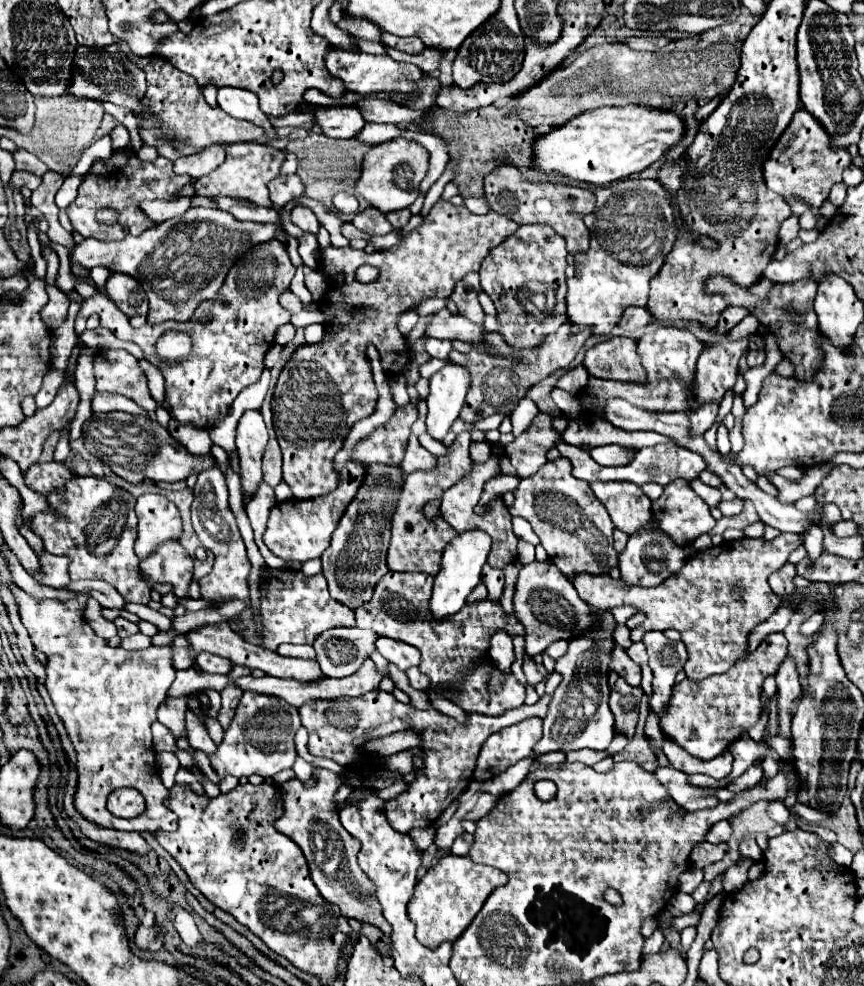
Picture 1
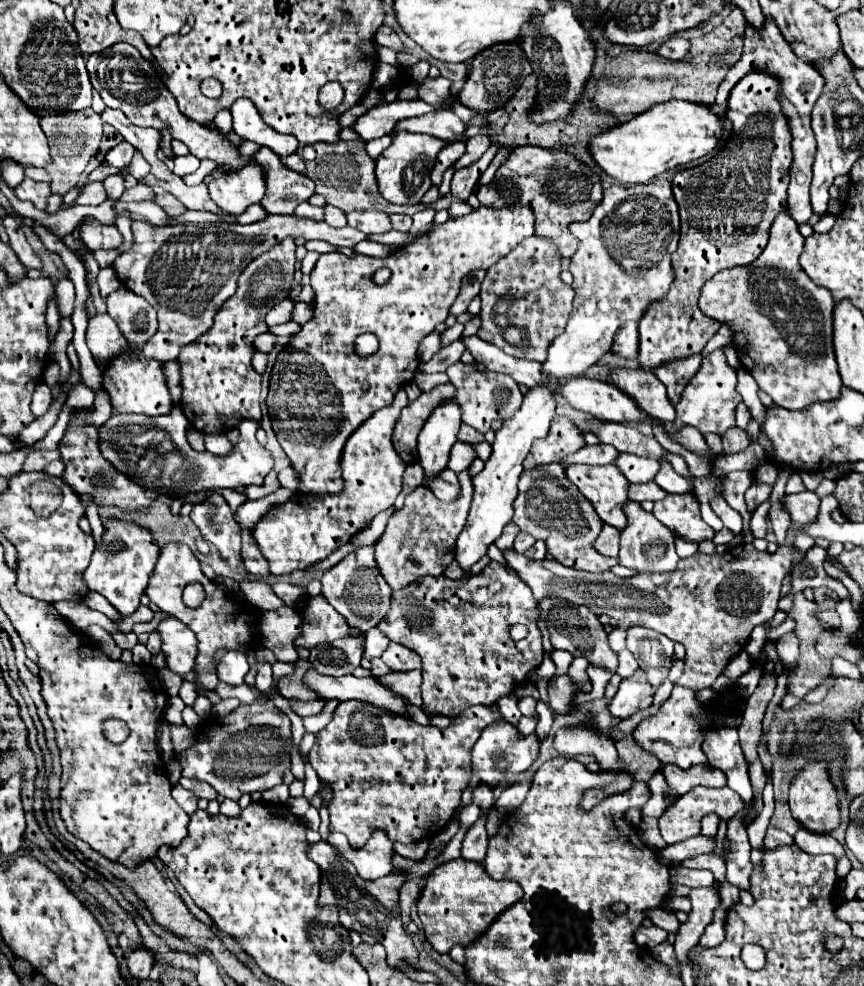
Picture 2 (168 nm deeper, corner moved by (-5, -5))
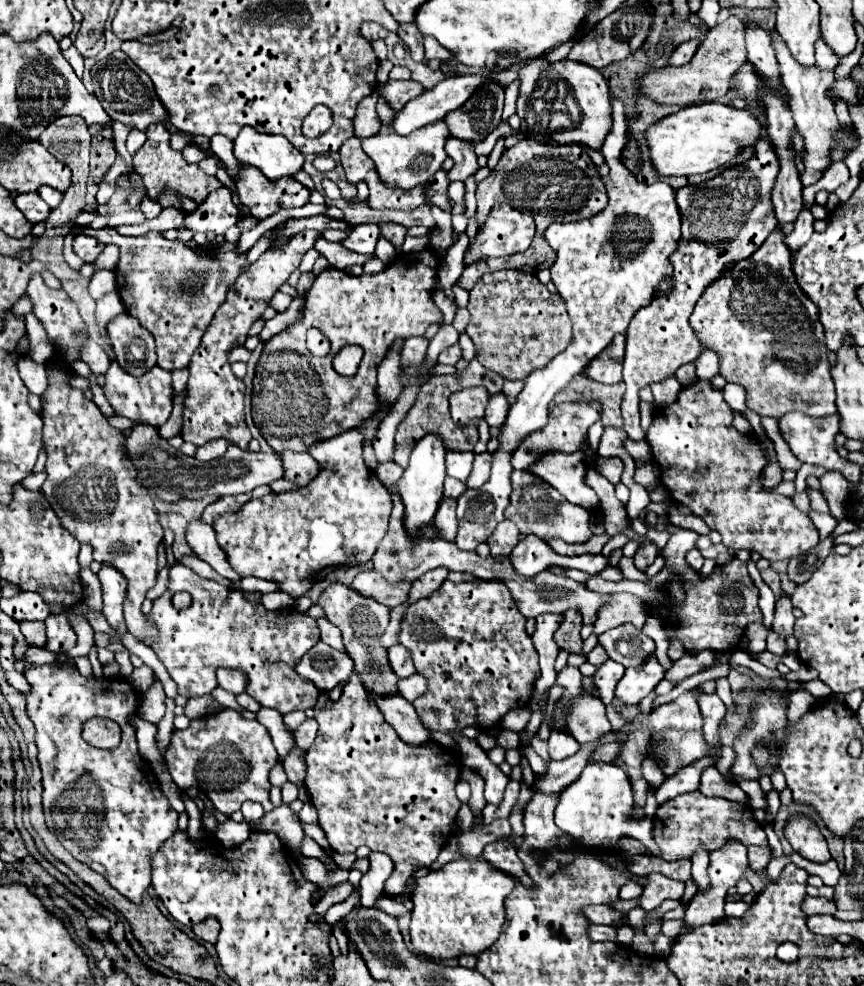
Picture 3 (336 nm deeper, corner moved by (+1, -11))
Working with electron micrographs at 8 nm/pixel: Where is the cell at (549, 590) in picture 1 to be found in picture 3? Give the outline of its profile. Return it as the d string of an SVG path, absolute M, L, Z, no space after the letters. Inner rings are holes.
M568 610L562 614L562 622L554 634L554 640L556 644L566 650L568 654L580 654L584 656L582 652L582 644L584 640L580 638L580 628L582 628L582 616L576 612L576 610Z

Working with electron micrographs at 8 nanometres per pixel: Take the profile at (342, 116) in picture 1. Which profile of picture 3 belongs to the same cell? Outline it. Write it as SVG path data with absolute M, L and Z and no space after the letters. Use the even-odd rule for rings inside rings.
M456 76L444 78L422 96L410 100L404 108L396 110L390 128L398 134L410 134L416 128L442 120L450 110L460 108L472 92L484 82L482 76Z

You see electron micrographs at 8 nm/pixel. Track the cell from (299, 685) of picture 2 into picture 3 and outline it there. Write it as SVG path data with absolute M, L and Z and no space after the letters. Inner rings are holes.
M178 564L170 568L168 576L168 588L162 596L154 600L154 608L150 612L150 618L158 624L160 636L156 640L154 652L170 672L172 680L178 684L178 694L182 696L206 696L210 694L218 684L216 684L216 670L218 668L232 668L232 670L242 670L248 676L248 688L246 692L258 700L262 706L274 708L280 714L294 712L294 710L306 710L314 708L318 700L318 688L310 682L304 680L300 674L296 674L296 664L302 660L302 656L320 640L320 630L316 626L316 620L298 612L296 608L284 608L284 612L270 612L262 604L252 604L248 602L240 592L228 590L226 586L214 582L214 580L204 580L190 568ZM180 590L186 590L192 594L192 606L186 610L178 610L172 604L172 596Z

